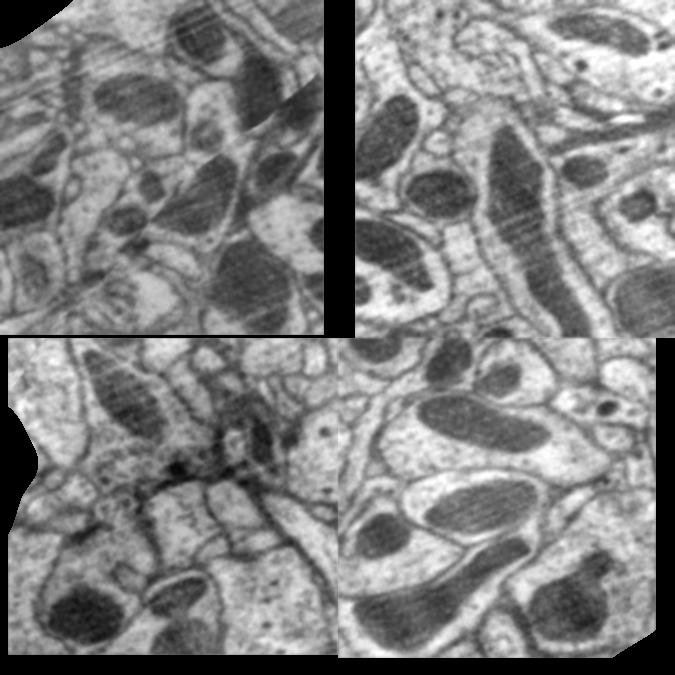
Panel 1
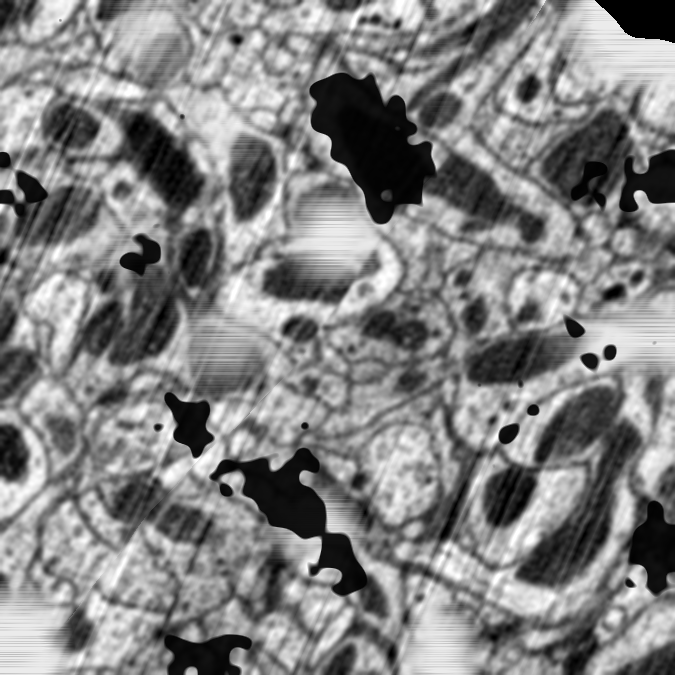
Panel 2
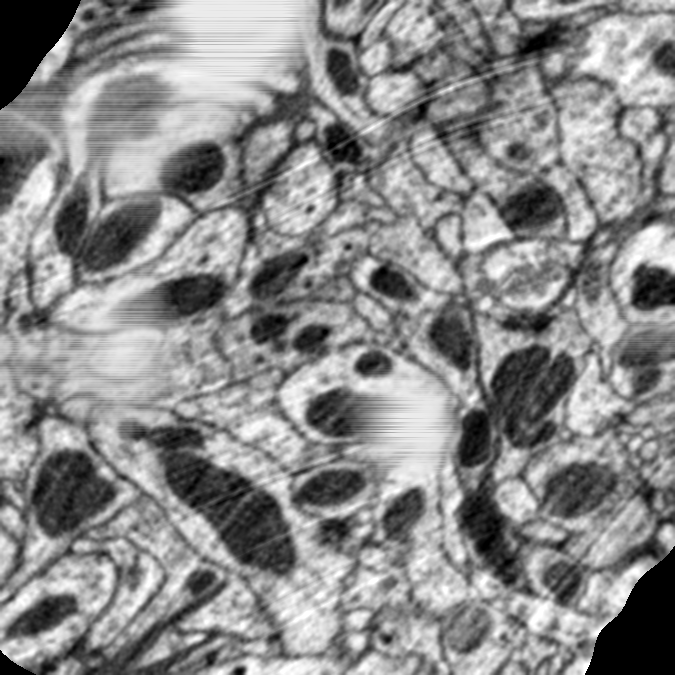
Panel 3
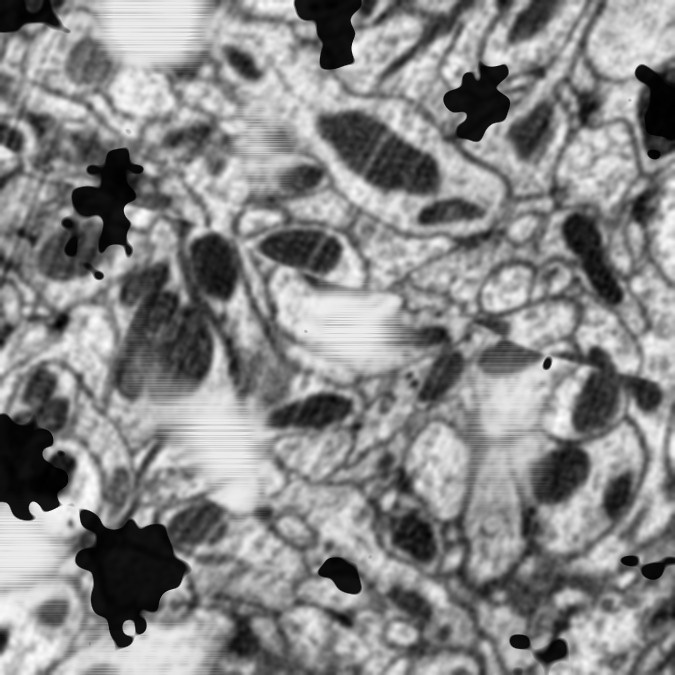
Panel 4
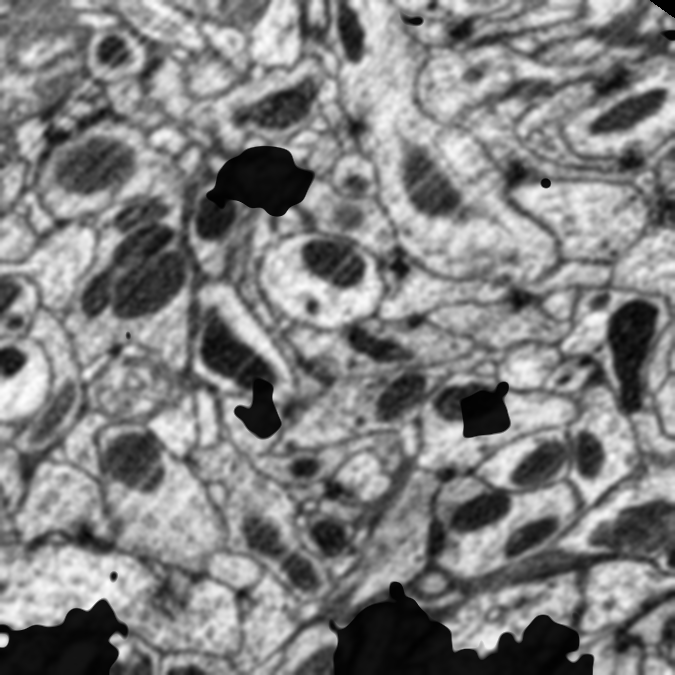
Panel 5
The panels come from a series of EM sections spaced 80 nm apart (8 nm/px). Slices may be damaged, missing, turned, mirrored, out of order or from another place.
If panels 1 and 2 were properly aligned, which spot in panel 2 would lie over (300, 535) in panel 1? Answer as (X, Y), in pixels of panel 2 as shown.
(411, 558)

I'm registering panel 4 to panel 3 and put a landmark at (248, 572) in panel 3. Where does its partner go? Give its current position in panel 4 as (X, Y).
(348, 96)

